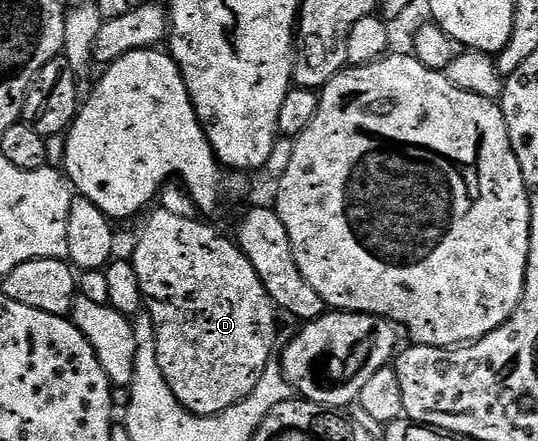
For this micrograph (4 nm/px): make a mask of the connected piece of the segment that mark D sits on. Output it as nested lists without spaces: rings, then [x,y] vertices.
[[[159,209],[156,213],[151,213],[143,221],[143,226],[139,229],[139,238],[135,241],[135,250],[129,254],[129,260],[137,273],[137,283],[141,287],[145,313],[151,316],[151,321],[159,325],[153,334],[155,343],[155,358],[161,367],[161,375],[165,383],[173,391],[173,395],[191,413],[198,417],[212,417],[218,413],[223,413],[229,407],[236,405],[241,399],[245,399],[253,390],[259,378],[263,376],[265,370],[269,368],[267,361],[271,357],[271,344],[275,341],[275,313],[276,306],[271,304],[271,297],[265,291],[257,271],[253,271],[253,263],[239,250],[238,244],[227,237],[222,237],[211,225],[206,225],[198,216],[182,217],[179,213],[170,213],[167,209]]]

